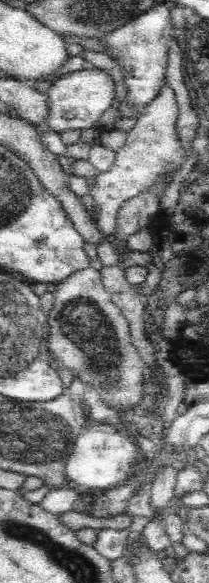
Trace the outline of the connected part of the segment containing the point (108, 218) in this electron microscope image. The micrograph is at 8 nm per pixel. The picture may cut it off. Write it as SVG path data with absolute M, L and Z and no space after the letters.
M168 84L164 85L160 95L146 106L146 113L140 115L136 126L127 133L127 139L123 147L116 152L112 167L104 173L98 173L95 177L96 186L90 189L89 195L95 204L97 227L106 235L112 236L114 233L117 215L122 204L155 185L164 171L178 170L188 159L184 156L184 150L178 142L175 125L178 118L176 106L174 91Z

